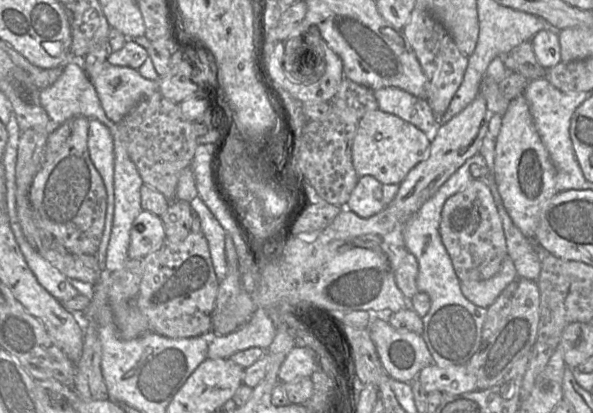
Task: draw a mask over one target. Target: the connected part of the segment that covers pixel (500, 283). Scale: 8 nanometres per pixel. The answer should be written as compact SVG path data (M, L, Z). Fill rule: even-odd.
M507 254L498 273L487 280L461 283L461 291L471 303L487 309L503 290L516 279L519 278L514 263Z

